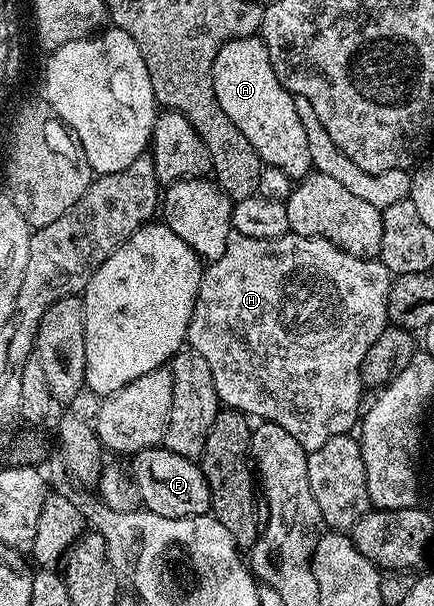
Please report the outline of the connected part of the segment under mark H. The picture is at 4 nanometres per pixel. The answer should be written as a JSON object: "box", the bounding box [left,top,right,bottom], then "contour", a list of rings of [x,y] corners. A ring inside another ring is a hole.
{"box":[188,232,394,451],"contour":[[[230,232],[227,247],[219,259],[208,262],[207,268],[202,272],[199,291],[195,299],[195,311],[191,315],[189,324],[188,348],[194,349],[203,359],[207,359],[211,367],[211,379],[215,379],[217,400],[222,406],[237,409],[253,419],[270,421],[283,431],[291,431],[295,439],[306,451],[323,447],[327,439],[344,437],[349,429],[358,424],[359,414],[362,412],[361,389],[361,364],[367,359],[367,351],[371,351],[371,343],[379,339],[389,320],[389,289],[393,286],[394,278],[387,266],[380,259],[371,257],[356,257],[322,237],[304,237],[298,233],[285,233],[275,239],[251,239],[247,235]]]}

